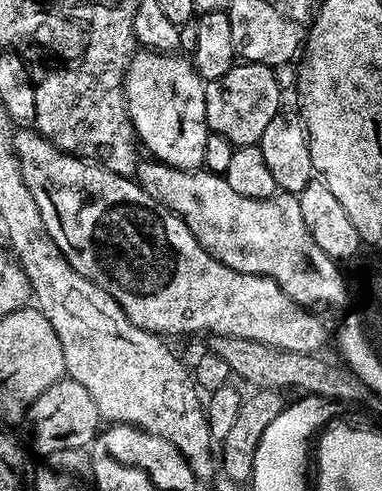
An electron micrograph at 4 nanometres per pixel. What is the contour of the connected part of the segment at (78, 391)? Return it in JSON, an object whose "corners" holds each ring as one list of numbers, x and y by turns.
{"corners":[[65,376,32,403,24,418,24,426,30,432,30,445,38,455,68,451,69,449,86,449,100,432,100,418,96,411,96,402,88,395,88,387]]}

